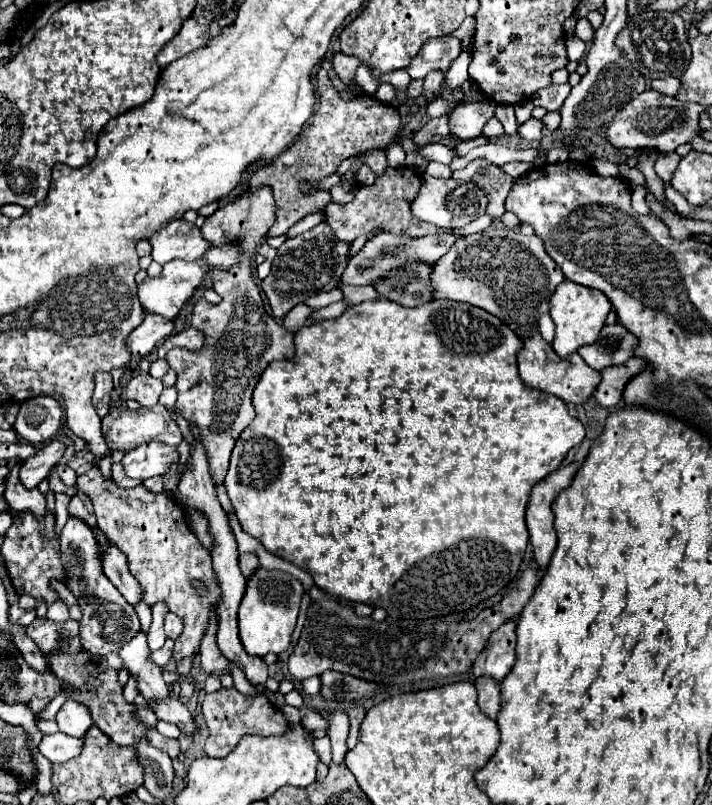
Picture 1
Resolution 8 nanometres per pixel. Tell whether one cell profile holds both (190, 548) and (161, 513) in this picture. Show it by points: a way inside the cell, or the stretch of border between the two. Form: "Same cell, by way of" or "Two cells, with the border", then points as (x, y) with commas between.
Same cell, by way of (173, 531)

